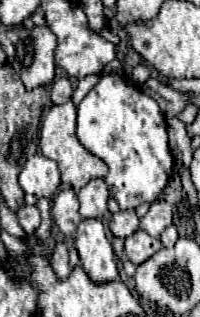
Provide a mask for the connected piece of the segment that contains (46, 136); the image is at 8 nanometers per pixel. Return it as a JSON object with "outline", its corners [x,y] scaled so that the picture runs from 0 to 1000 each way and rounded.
{"outline":[[[360,309],[300,334],[260,334],[230,366],[210,372],[210,404],[200,404],[200,473],[230,498],[260,498],[290,511],[300,543],[310,543],[310,574],[350,580],[380,606],[440,580],[460,562],[520,562],[540,543],[540,524],[520,505],[440,479],[400,442],[380,435],[380,334]]]}

